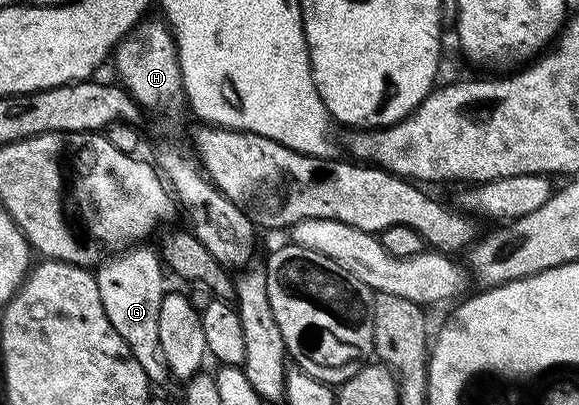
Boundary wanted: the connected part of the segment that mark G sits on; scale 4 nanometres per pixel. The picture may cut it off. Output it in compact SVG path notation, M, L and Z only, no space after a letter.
M134 245L107 258L97 268L96 274L100 301L104 305L104 313L108 313L108 321L112 321L112 329L116 329L120 337L124 337L128 349L132 349L132 358L140 361L151 384L158 385L171 378L171 371L165 363L164 353L161 352L159 330L160 307L164 294L164 264L159 252L146 246L150 245Z

